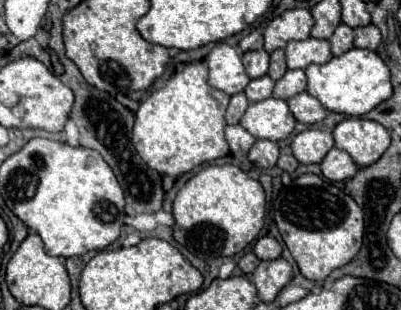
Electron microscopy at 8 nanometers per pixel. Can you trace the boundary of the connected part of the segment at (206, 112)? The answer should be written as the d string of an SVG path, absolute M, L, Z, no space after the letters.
M204 61L185 64L165 88L153 92L145 102L141 102L130 138L143 162L159 174L181 176L195 166L229 154L229 146L223 136L229 96L211 88L207 78L208 69Z

